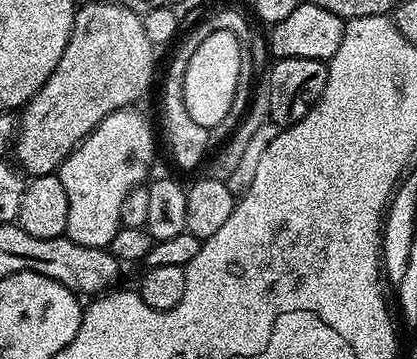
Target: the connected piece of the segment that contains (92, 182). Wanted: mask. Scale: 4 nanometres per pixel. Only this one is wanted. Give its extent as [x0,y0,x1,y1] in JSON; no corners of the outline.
[58,107,156,249]

